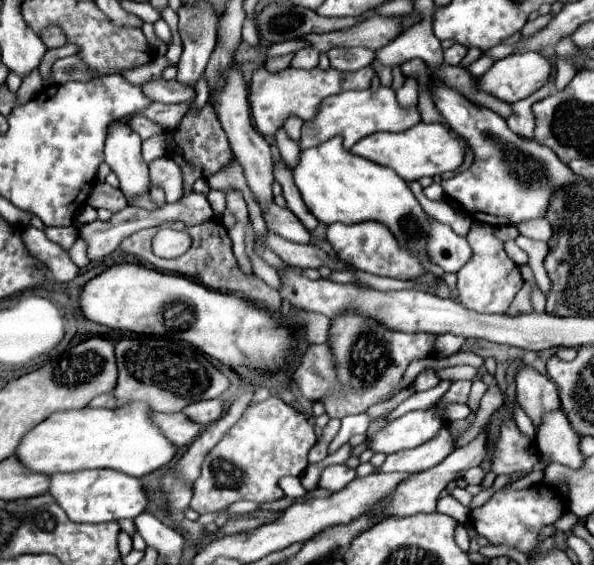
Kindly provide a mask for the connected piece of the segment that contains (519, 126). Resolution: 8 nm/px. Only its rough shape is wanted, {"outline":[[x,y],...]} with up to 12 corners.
{"outline":[[547,50],[551,62],[549,82],[531,96],[513,104],[507,118],[515,134],[533,138],[535,118],[531,106],[557,92],[557,56]]}

